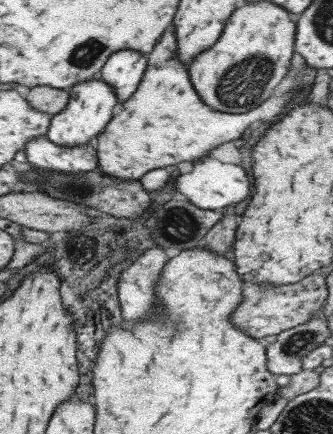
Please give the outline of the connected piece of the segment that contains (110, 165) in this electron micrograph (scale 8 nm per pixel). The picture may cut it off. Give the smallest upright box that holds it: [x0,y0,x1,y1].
[92,27,305,180]

